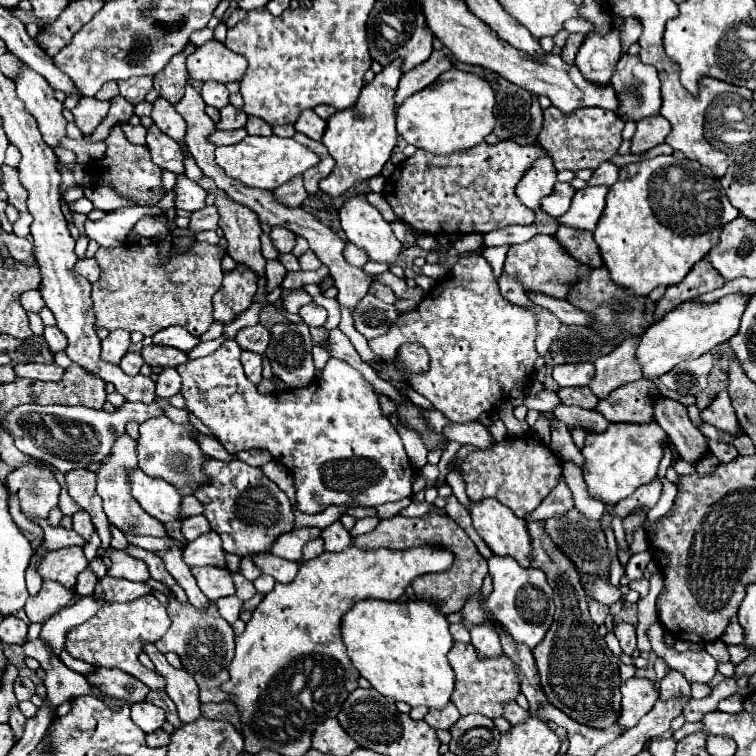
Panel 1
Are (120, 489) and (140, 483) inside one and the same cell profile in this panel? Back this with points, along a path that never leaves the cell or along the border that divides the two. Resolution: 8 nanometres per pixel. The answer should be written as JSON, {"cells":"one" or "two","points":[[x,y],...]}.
{"cells":"two","points":[[138,468],[130,469],[129,482],[132,489],[131,493],[152,518],[164,524]]}

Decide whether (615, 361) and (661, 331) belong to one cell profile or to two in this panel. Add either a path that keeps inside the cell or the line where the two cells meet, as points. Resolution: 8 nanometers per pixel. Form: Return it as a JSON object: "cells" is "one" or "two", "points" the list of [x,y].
{"cells":"two","points":[[640,336],[640,343],[637,347],[636,354],[639,363],[642,365],[643,378]]}

